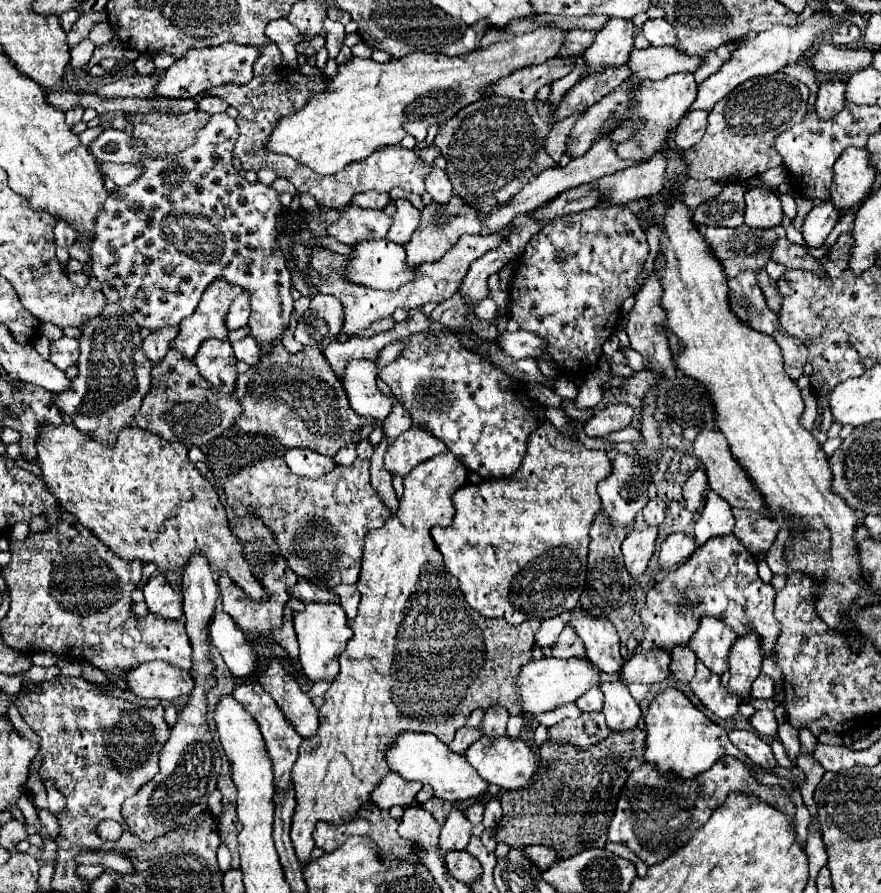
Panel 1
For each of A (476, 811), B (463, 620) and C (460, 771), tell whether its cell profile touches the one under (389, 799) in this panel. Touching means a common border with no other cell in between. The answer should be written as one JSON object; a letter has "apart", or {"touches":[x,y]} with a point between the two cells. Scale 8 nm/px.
{"A":"apart","B":{"touches":[378,785]},"C":{"touches":[404,778]}}

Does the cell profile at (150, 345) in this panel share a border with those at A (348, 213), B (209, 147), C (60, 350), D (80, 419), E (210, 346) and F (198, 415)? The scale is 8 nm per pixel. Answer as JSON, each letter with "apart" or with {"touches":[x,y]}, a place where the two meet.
{"A":"apart","B":{"touches":[164,327]},"C":"apart","D":{"touches":[145,354]},"E":"apart","F":{"touches":[163,358]}}

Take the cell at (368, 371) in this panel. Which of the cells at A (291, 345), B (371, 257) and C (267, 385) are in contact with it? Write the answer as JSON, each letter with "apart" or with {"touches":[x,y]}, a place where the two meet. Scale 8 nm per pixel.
{"A":"apart","B":"apart","C":{"touches":[347,398]}}

